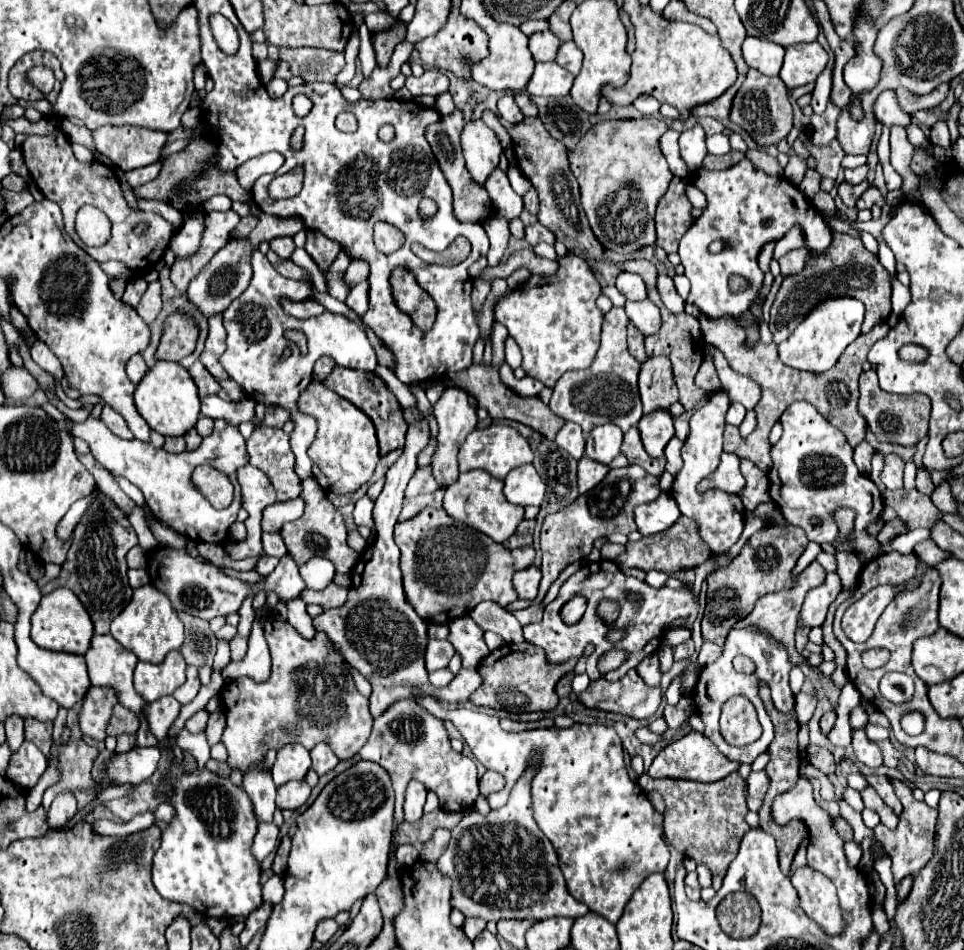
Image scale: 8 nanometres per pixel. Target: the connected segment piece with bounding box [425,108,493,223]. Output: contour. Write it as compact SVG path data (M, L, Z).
M455 108L449 116L443 116L439 122L427 126L427 140L433 148L433 154L439 162L439 168L443 170L449 186L453 188L453 214L459 222L471 222L481 223L489 214L493 214L493 204L491 204L491 198L487 194L487 190L483 186L477 186L471 176L467 174L467 168L465 168L465 162L463 162L463 156L461 156L461 130L465 126L465 120L463 120L463 112L459 108Z

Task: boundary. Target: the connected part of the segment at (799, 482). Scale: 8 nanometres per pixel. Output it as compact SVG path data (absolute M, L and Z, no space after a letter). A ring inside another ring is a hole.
M793 402L785 416L781 416L783 438L771 448L773 470L777 472L781 484L771 498L783 512L785 520L791 526L799 526L805 530L811 542L835 542L837 524L833 520L833 512L837 508L853 508L855 510L855 544L861 546L867 542L867 556L877 556L877 540L871 538L865 528L867 524L881 516L883 500L881 492L869 476L861 474L853 462L853 448L847 438L829 424L809 402ZM811 518L821 518L821 526L813 526Z

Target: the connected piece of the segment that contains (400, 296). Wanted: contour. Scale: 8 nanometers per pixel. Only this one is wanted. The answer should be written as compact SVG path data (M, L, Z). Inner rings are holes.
M401 266L399 270L395 270L395 274L391 276L391 290L395 294L397 306L405 314L411 314L415 326L419 326L421 330L429 330L433 326L437 316L435 302L431 302L431 296L423 288L419 288L415 276L409 270L403 270Z

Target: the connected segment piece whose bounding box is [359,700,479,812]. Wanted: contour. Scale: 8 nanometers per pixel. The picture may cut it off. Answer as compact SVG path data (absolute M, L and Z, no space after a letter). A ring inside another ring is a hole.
M413 700L393 702L379 718L375 718L371 738L361 748L359 756L363 760L377 762L389 772L395 790L395 806L399 806L399 810L403 810L403 788L409 780L419 780L427 790L435 792L439 796L441 808L447 812L463 812L471 808L479 796L475 762L455 752L451 748L451 738L445 730L445 722L429 714ZM415 732L417 741L411 742L415 740Z

